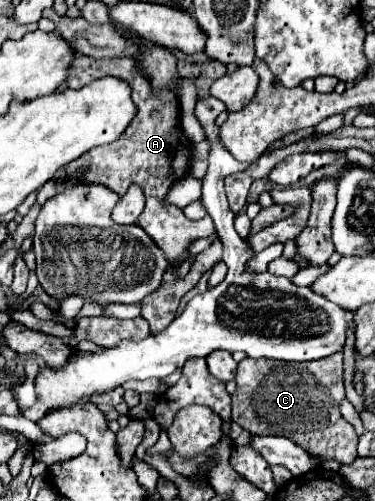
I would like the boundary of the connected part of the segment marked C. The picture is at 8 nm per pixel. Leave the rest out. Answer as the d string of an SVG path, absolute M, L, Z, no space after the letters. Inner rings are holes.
M342 353L310 363L246 357L238 363L236 385L236 393L232 395L232 419L238 425L252 425L254 433L262 429L262 433L284 435L320 461L350 464L358 457L358 435L340 413L340 401L346 397ZM254 409L262 409L262 417Z

